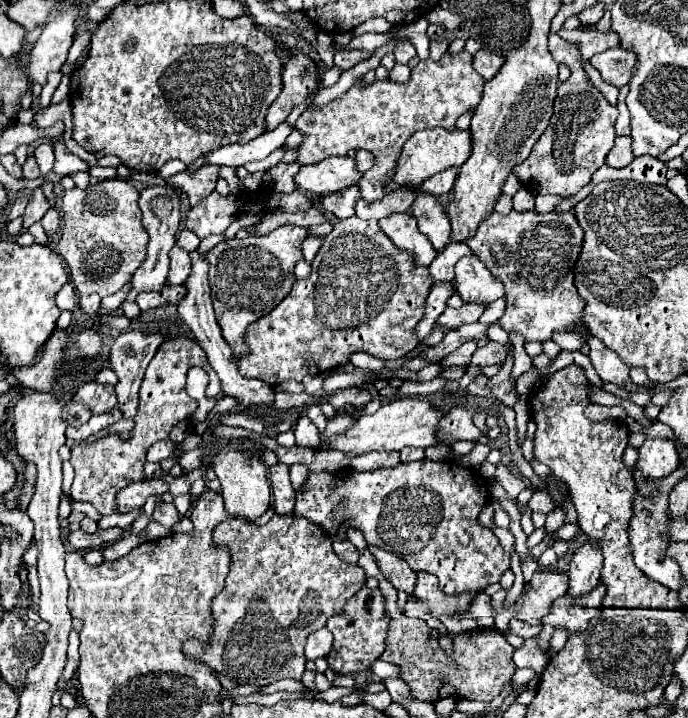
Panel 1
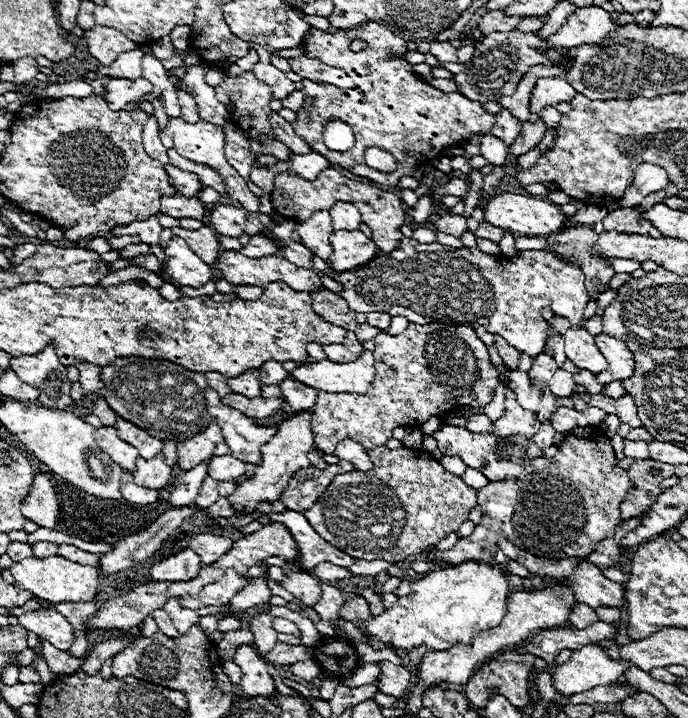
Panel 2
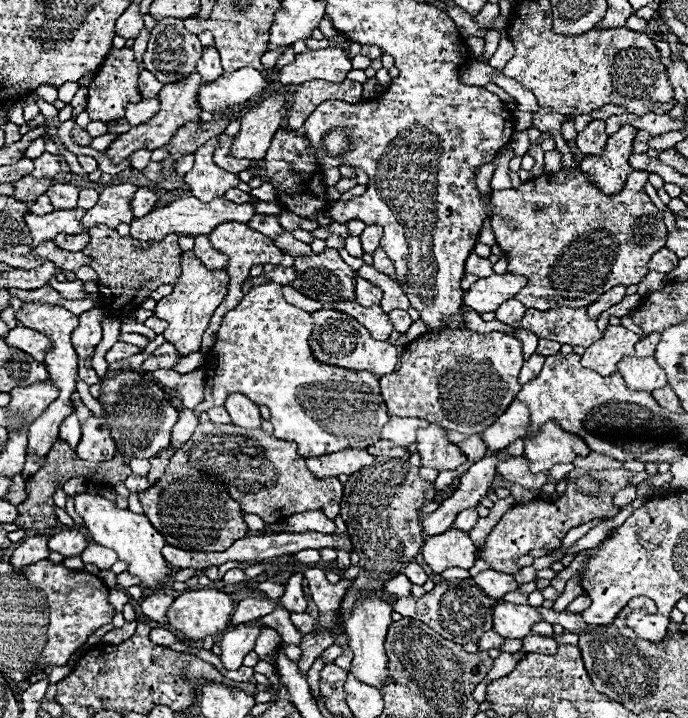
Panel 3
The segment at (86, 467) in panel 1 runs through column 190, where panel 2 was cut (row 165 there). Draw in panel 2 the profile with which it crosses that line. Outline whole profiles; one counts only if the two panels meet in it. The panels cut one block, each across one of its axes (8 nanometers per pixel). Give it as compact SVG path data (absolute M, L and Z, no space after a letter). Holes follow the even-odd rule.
M368 22L364 28L358 26L354 30L338 30L336 34L326 34L322 30L310 28L304 38L304 44L306 56L316 56L326 64L344 68L352 76L356 86L344 90L332 84L316 84L310 80L302 80L304 104L296 112L292 128L296 128L298 136L304 136L304 140L308 140L308 146L314 152L328 156L332 164L338 164L356 176L368 178L374 184L396 186L402 176L414 176L414 166L426 164L424 160L438 158L442 150L458 146L470 140L474 134L490 134L490 128L496 118L482 110L478 102L470 102L468 98L456 92L446 94L428 86L424 80L418 78L418 74L412 72L412 66L406 60L390 56L390 52L398 56L404 54L406 40L390 32L384 24ZM356 38L362 38L368 48L362 52L352 52L350 42ZM332 120L342 120L352 128L356 142L350 150L334 152L324 146L322 132ZM372 146L390 152L398 160L396 172L382 174L366 166L364 152Z

